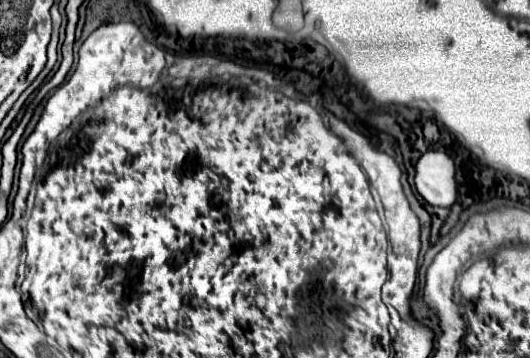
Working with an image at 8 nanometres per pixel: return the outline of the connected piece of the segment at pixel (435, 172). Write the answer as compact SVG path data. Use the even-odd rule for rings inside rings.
M425 151L415 165L415 189L433 207L451 207L457 197L455 163L443 151Z

